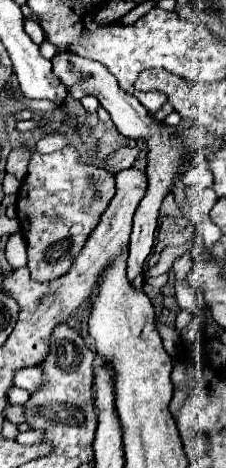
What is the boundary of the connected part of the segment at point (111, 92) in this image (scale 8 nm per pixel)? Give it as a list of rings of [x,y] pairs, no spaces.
[[[58,53],[52,59],[52,71],[54,75],[60,79],[60,83],[66,87],[68,95],[72,95],[74,99],[82,99],[86,95],[94,95],[100,105],[110,113],[114,125],[124,137],[130,139],[142,139],[148,147],[148,165],[146,165],[146,175],[148,175],[148,191],[144,195],[144,199],[140,201],[136,213],[134,213],[134,229],[132,229],[132,239],[130,239],[130,255],[128,255],[128,281],[130,285],[138,291],[144,287],[144,261],[152,251],[152,243],[154,243],[154,231],[156,231],[156,219],[158,219],[158,211],[160,205],[164,201],[164,197],[172,191],[176,177],[180,175],[186,159],[188,159],[188,151],[182,139],[178,139],[174,135],[174,131],[156,121],[132,95],[122,93],[122,89],[118,89],[118,83],[114,81],[114,77],[108,73],[106,67],[102,67],[102,63],[94,61],[94,59],[86,59],[74,53]]]

